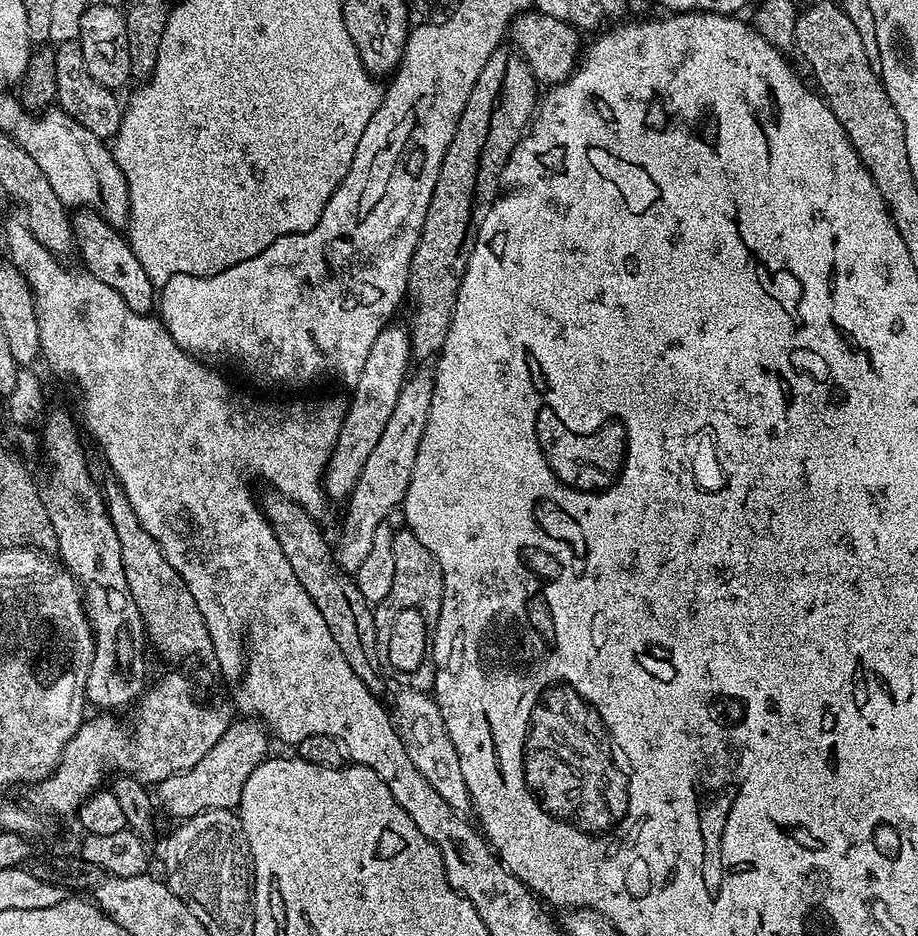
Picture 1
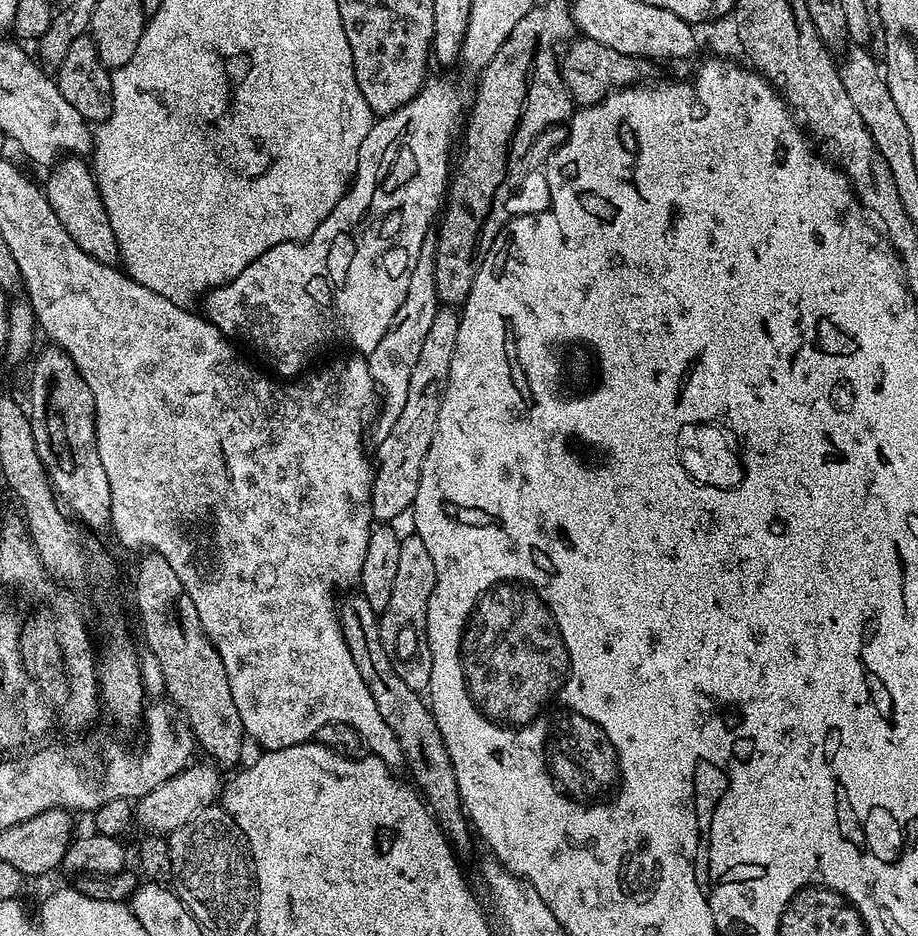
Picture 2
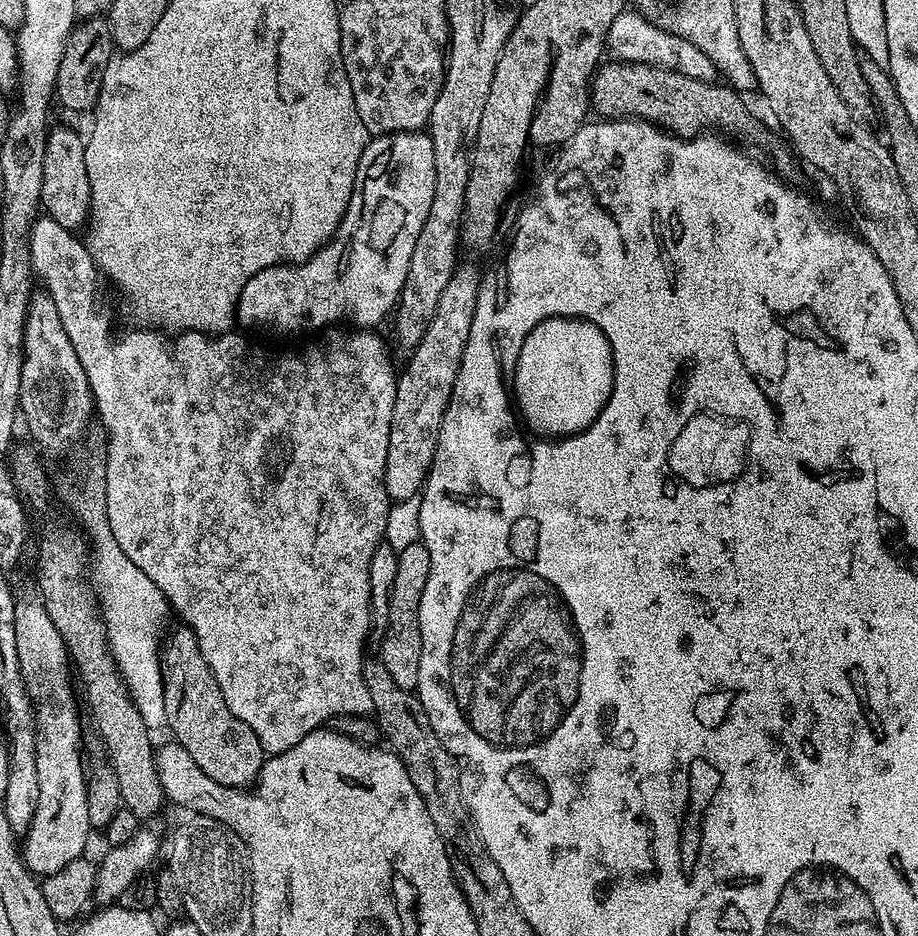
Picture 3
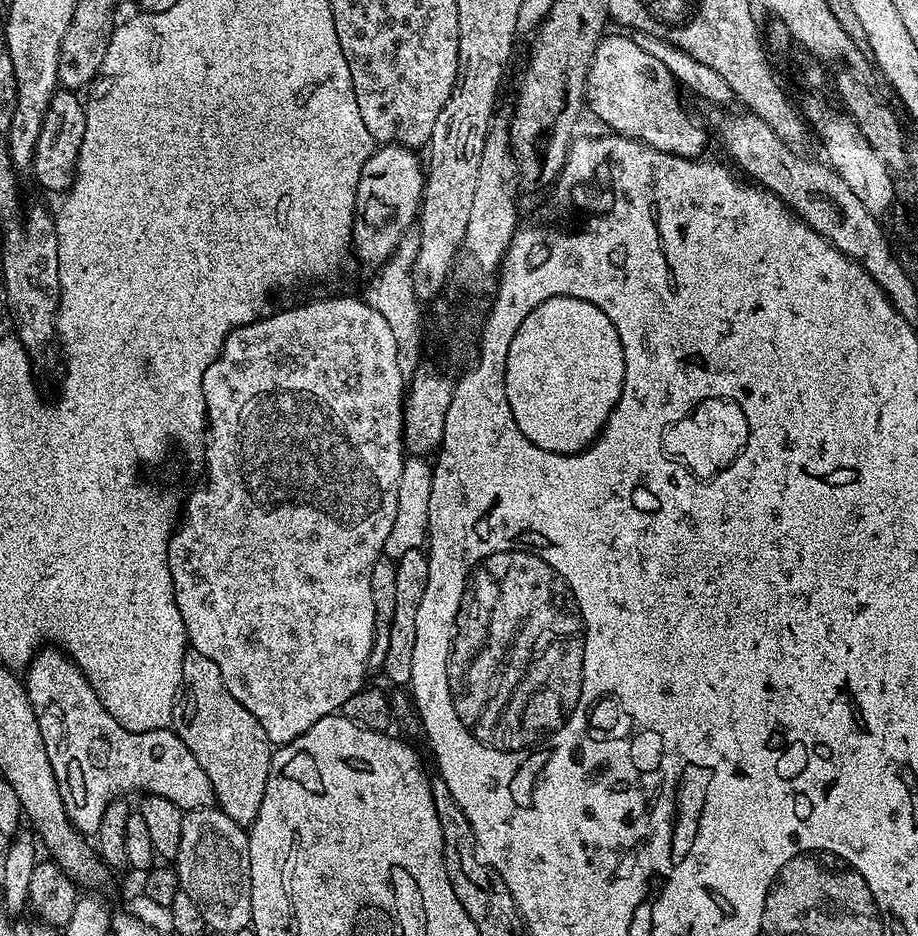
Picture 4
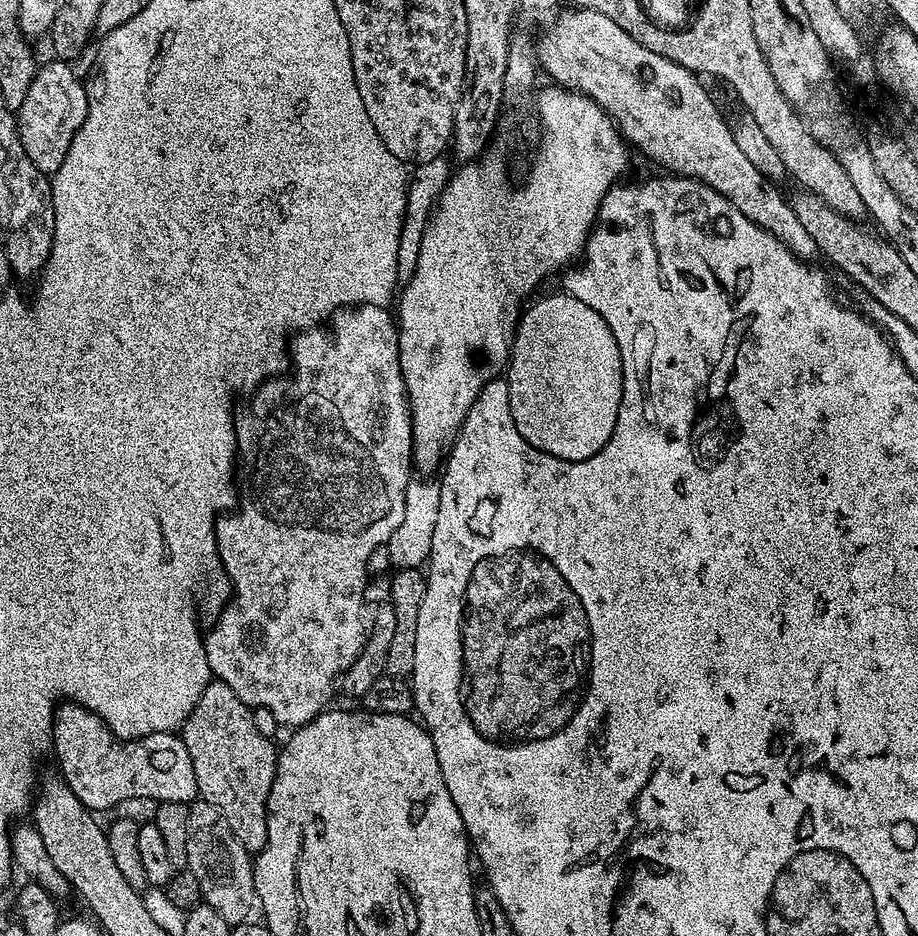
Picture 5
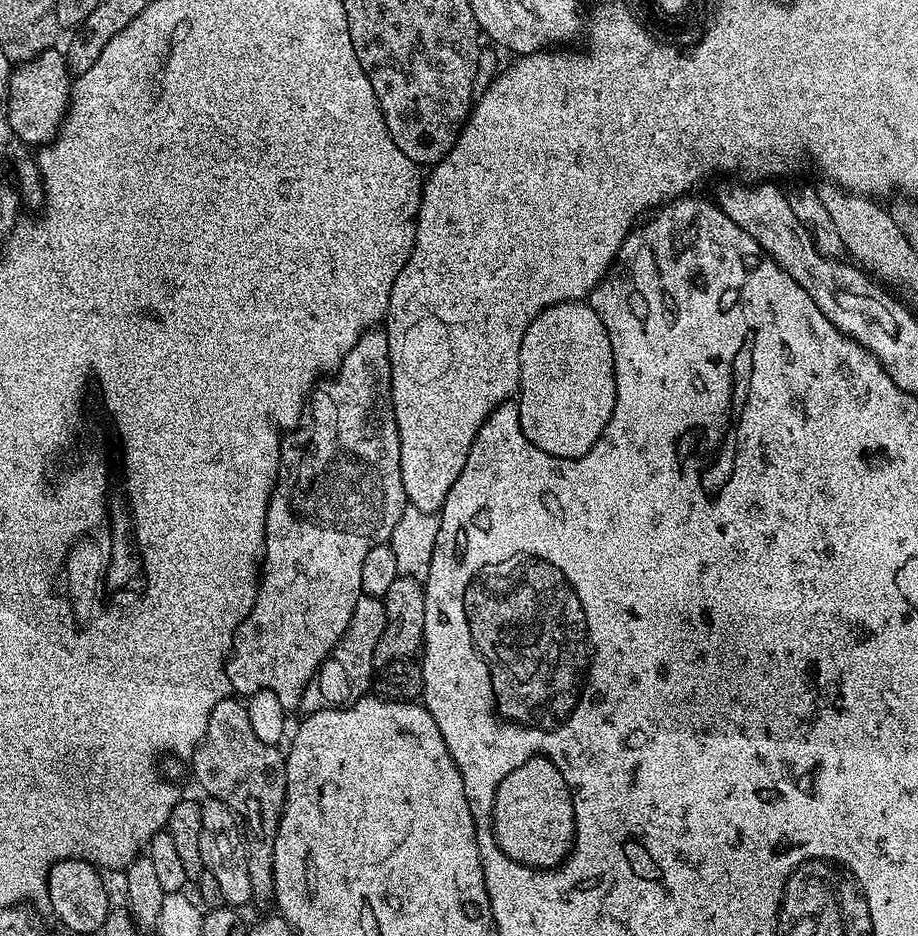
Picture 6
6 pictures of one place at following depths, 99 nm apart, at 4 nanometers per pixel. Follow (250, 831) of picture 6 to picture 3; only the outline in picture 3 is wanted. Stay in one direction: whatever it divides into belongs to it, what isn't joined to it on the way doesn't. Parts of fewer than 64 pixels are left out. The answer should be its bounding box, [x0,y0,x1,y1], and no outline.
[160,626,266,789]

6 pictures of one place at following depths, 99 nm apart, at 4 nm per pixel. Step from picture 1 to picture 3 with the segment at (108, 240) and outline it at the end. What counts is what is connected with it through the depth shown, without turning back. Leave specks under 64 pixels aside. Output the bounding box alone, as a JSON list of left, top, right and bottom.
[40,127,92,229]

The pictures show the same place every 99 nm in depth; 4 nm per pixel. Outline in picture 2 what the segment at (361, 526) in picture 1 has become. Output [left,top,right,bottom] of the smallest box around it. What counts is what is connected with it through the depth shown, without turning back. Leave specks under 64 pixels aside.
[372,307,460,522]

